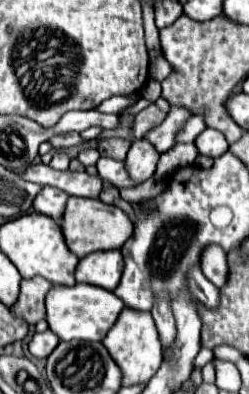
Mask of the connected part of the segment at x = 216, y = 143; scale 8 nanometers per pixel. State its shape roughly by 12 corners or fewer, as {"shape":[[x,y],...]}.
{"shape":[[216,129],[196,139],[200,155],[216,159],[228,151],[228,141]]}

